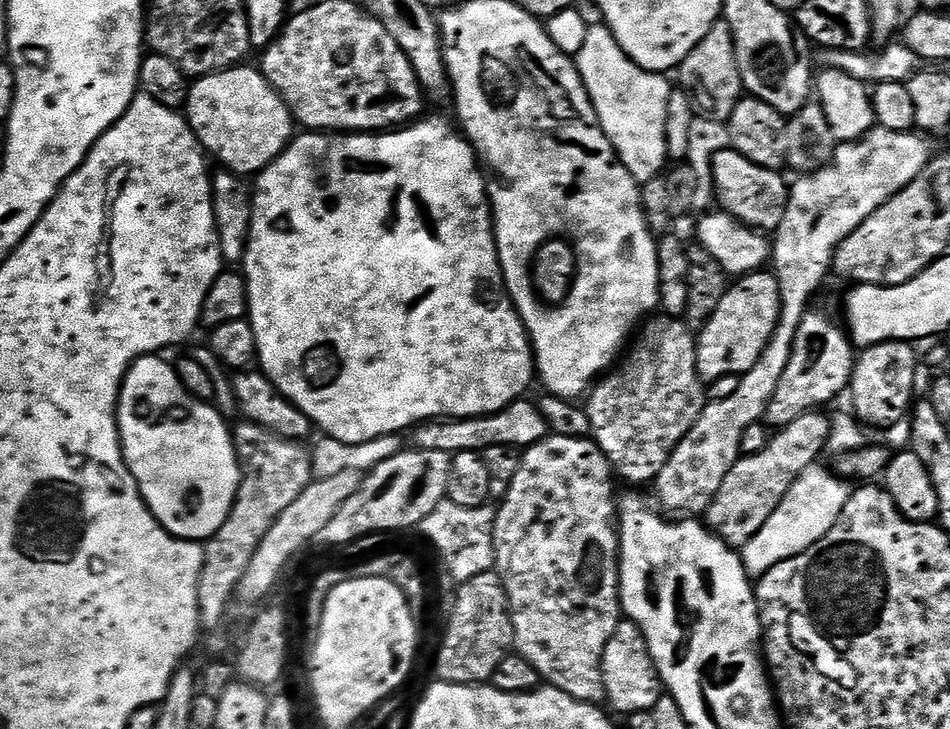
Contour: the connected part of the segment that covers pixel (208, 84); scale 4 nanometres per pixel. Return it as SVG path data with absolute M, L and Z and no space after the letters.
M248 67L227 68L226 71L216 72L212 76L199 77L188 90L186 119L205 153L213 157L216 155L227 171L252 178L263 172L266 166L273 164L288 147L294 136L294 117L285 106L284 99L273 90L272 83L265 78L264 73L255 67Z

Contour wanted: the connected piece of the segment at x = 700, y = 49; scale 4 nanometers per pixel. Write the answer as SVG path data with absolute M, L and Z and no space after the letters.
M723 22L716 23L710 34L706 34L699 46L681 62L678 75L679 87L688 93L693 109L701 117L727 122L734 114L734 106L738 106L745 95L744 83L738 70L734 34L730 26Z

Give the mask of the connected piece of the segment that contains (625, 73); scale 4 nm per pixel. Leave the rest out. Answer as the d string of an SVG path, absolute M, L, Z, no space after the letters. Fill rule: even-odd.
M603 22L593 23L586 34L586 43L582 50L574 58L576 69L580 71L582 82L586 86L588 96L592 99L594 110L600 119L600 125L604 128L604 133L610 138L614 146L616 155L624 163L626 170L638 182L653 180L654 177L661 175L665 170L664 163L669 163L667 147L663 143L666 138L666 126L668 125L668 103L672 97L673 85L668 85L669 77L658 72L647 72L642 66L638 66L618 46L614 34ZM644 120L649 120L648 128L640 128ZM652 132L656 132L657 144L652 144Z

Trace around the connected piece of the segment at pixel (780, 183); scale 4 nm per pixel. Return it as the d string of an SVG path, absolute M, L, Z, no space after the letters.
M728 147L713 157L712 172L715 197L723 211L757 231L775 232L782 224L788 205L790 186L787 179L782 178L781 171L760 167Z

